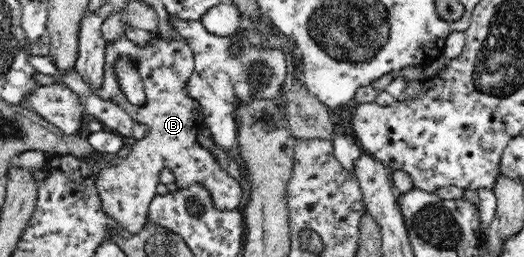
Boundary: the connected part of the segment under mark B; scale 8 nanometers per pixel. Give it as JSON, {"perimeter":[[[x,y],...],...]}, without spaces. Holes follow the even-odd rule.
{"perimeter":[[[158,29],[152,31],[151,35],[152,35],[152,39],[150,39],[150,45],[144,45],[144,47],[134,44],[132,41],[128,40],[125,36],[120,37],[120,39],[116,39],[116,41],[114,41],[114,45],[113,43],[108,43],[105,49],[106,59],[105,59],[105,64],[104,64],[105,68],[104,68],[103,82],[99,90],[95,89],[94,91],[92,91],[96,96],[98,96],[100,99],[103,99],[104,101],[114,102],[116,105],[122,106],[125,109],[125,112],[128,113],[128,115],[130,115],[130,117],[135,121],[136,125],[144,124],[145,126],[149,128],[148,133],[143,138],[133,141],[132,149],[130,150],[130,153],[122,161],[120,161],[118,165],[108,166],[102,169],[102,171],[98,173],[98,177],[96,177],[96,190],[98,190],[98,194],[100,194],[100,204],[102,204],[102,208],[104,208],[104,211],[106,211],[106,215],[116,220],[116,224],[118,224],[118,229],[120,231],[120,236],[125,236],[125,237],[131,237],[132,235],[137,235],[138,233],[140,233],[140,230],[146,225],[147,211],[148,211],[150,202],[152,201],[152,198],[154,196],[158,195],[156,193],[156,187],[158,187],[160,171],[162,171],[162,169],[166,169],[166,167],[174,174],[174,177],[175,177],[175,181],[174,181],[172,188],[188,189],[188,187],[190,187],[192,183],[201,183],[202,185],[205,185],[206,189],[210,190],[210,193],[212,193],[213,204],[216,205],[218,209],[224,210],[224,209],[234,209],[236,207],[239,207],[238,205],[240,205],[240,199],[244,197],[245,185],[242,182],[238,181],[237,179],[230,177],[221,168],[221,165],[217,162],[215,157],[213,157],[213,155],[209,151],[206,151],[197,142],[197,135],[200,133],[202,127],[205,127],[205,122],[203,119],[204,115],[202,115],[201,113],[202,109],[200,107],[200,104],[195,99],[188,97],[187,93],[185,92],[186,82],[188,81],[188,78],[190,77],[190,75],[192,75],[192,72],[194,71],[194,68],[195,68],[193,51],[190,50],[190,47],[188,47],[188,44],[186,44],[185,41],[182,39],[172,39],[172,41],[167,41],[167,39],[165,39],[164,37],[161,37]],[[120,56],[129,56],[131,59],[135,61],[137,69],[142,77],[145,96],[147,99],[144,105],[137,106],[137,105],[134,105],[133,103],[130,103],[126,99],[126,96],[123,94],[123,91],[120,90],[118,80],[116,79],[116,74],[114,74],[114,63]]]}

